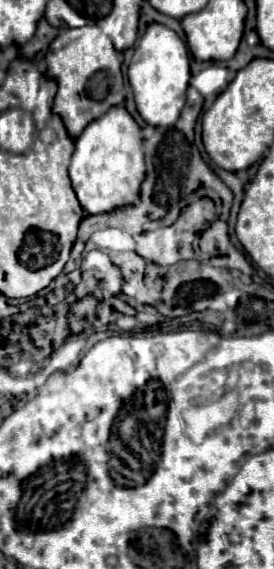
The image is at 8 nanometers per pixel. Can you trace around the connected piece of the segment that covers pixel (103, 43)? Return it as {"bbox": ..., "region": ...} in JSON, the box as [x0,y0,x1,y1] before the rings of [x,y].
{"bbox":[44,22,124,140],"region":[[[92,22],[76,28],[59,28],[58,36],[48,46],[44,56],[46,76],[58,84],[52,112],[58,114],[68,130],[68,136],[76,140],[86,124],[108,112],[108,108],[124,102],[124,78],[120,70],[122,58],[114,50],[106,30]]]}

